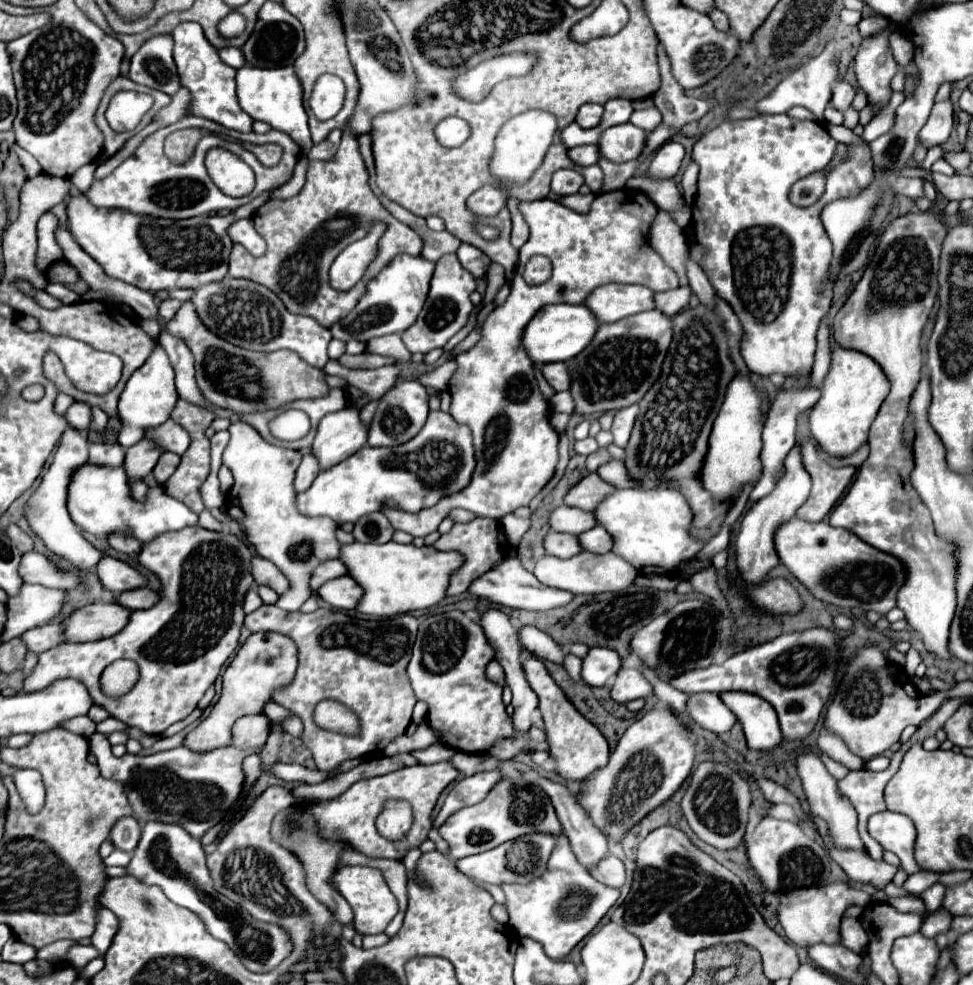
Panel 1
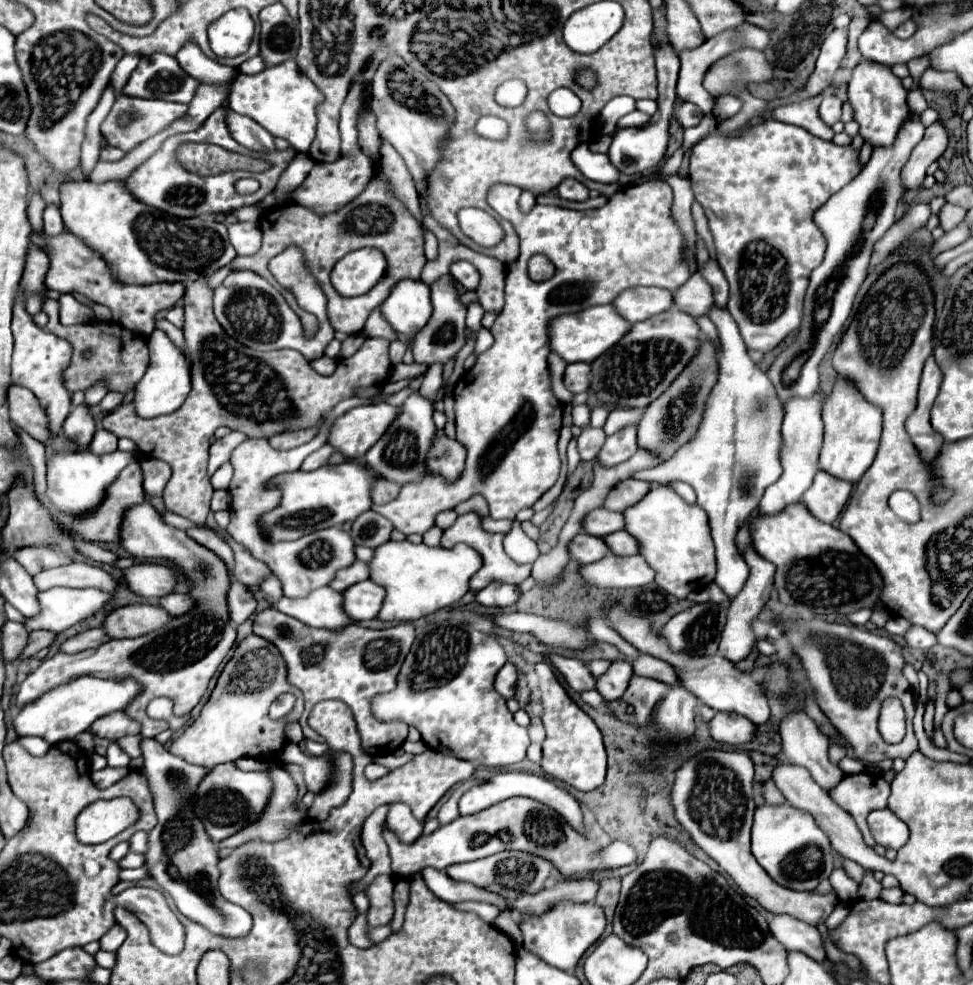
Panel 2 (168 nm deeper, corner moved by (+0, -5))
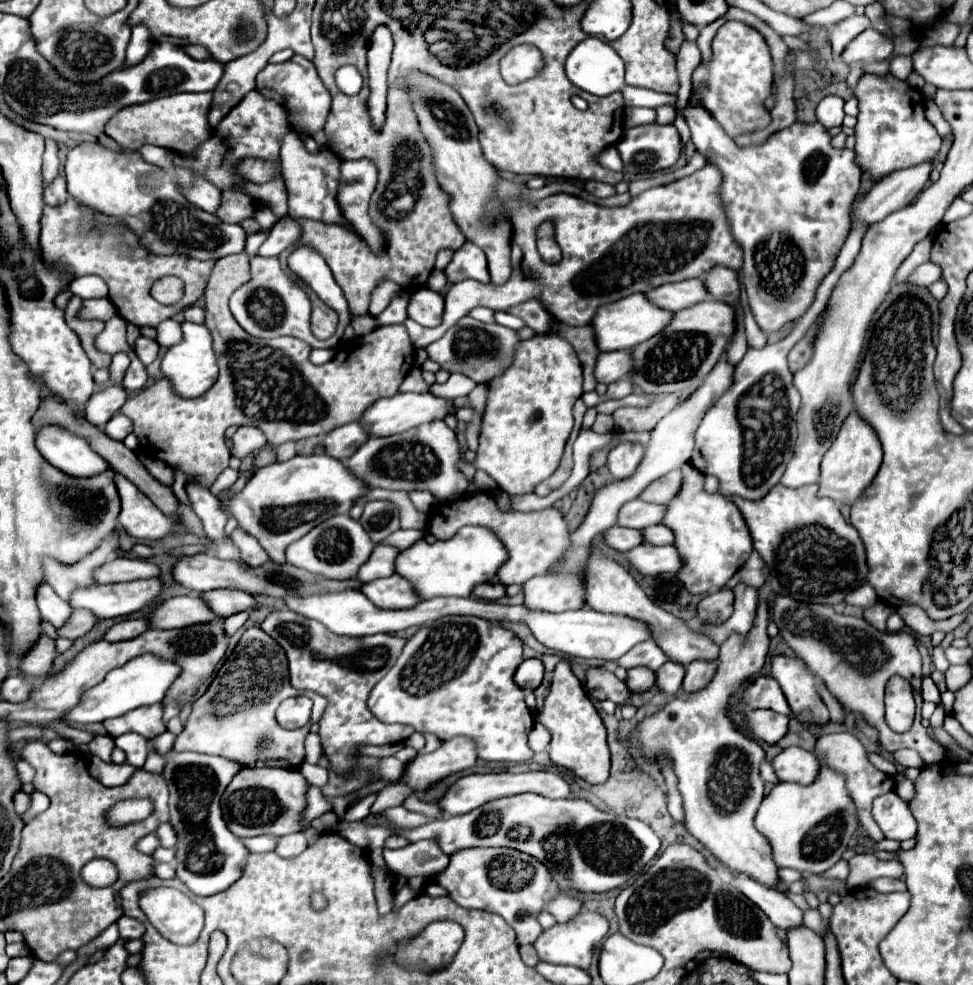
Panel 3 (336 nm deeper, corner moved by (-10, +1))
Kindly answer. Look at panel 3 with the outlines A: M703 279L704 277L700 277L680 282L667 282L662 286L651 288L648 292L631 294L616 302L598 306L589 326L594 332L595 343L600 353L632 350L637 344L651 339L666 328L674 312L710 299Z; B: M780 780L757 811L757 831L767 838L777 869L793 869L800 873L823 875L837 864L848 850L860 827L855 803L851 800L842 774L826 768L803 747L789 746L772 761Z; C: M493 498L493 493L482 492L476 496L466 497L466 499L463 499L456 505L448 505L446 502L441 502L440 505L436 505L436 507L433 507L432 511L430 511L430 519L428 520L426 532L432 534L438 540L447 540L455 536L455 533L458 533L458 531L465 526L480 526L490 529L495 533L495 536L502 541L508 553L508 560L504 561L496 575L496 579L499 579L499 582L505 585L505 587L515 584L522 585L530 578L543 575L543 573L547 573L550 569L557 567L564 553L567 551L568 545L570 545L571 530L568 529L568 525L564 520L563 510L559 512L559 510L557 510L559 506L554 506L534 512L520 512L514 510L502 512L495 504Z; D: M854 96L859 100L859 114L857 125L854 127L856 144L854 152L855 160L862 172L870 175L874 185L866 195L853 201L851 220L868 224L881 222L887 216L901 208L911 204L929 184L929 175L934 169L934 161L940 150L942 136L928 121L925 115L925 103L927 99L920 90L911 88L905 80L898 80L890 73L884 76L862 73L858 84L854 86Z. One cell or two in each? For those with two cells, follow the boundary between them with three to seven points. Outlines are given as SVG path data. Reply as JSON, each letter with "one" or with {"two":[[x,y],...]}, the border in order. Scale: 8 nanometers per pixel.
{"A":{"two":[[644,293],[651,303],[658,307],[666,308],[672,314]]},"B":{"two":[[821,764],[816,778],[811,783],[802,785],[791,781],[780,781]]},"C":"one","D":{"two":[[933,162],[926,160],[908,167],[894,169],[874,183]]}}

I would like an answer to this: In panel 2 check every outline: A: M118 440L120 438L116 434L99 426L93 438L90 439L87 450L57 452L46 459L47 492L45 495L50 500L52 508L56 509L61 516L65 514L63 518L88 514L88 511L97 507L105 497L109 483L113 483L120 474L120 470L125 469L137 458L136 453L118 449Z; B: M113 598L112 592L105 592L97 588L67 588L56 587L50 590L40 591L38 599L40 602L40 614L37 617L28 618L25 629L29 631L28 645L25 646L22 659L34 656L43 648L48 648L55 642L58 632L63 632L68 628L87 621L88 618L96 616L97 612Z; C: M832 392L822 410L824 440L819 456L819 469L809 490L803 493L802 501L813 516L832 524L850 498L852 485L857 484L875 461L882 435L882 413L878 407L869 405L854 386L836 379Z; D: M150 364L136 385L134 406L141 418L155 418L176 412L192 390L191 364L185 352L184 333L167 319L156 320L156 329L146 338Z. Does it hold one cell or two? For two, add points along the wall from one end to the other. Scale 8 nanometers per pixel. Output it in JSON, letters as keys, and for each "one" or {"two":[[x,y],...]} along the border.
{"A":{"two":[[117,449],[101,454],[87,450]]},"B":{"two":[[30,633],[34,629],[49,629],[57,633]]},"C":{"two":[[820,471],[822,470],[852,484]]},"D":{"two":[[156,329],[161,329],[184,352]]}}

